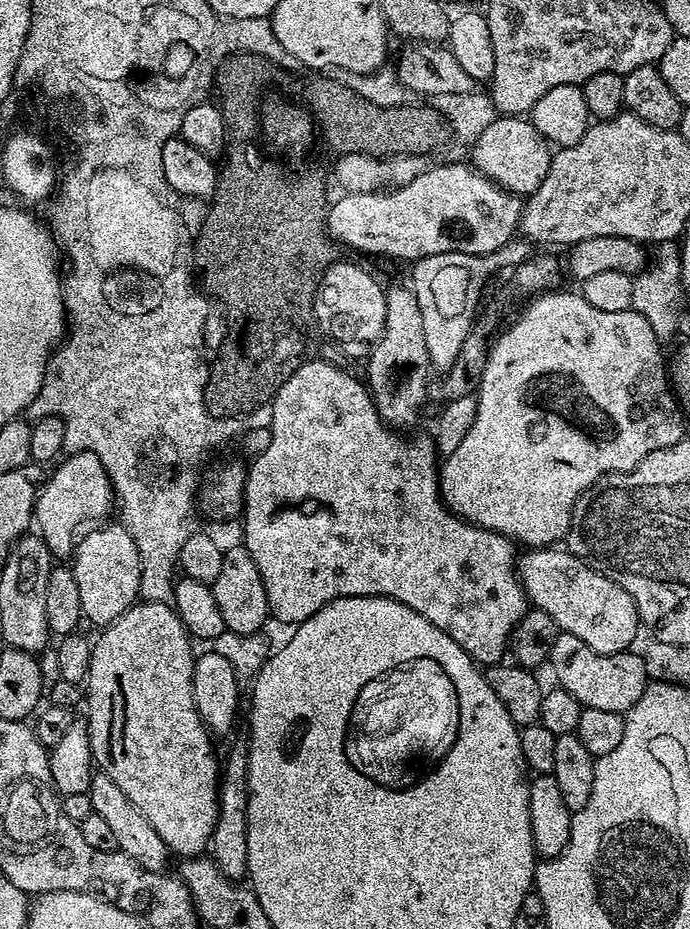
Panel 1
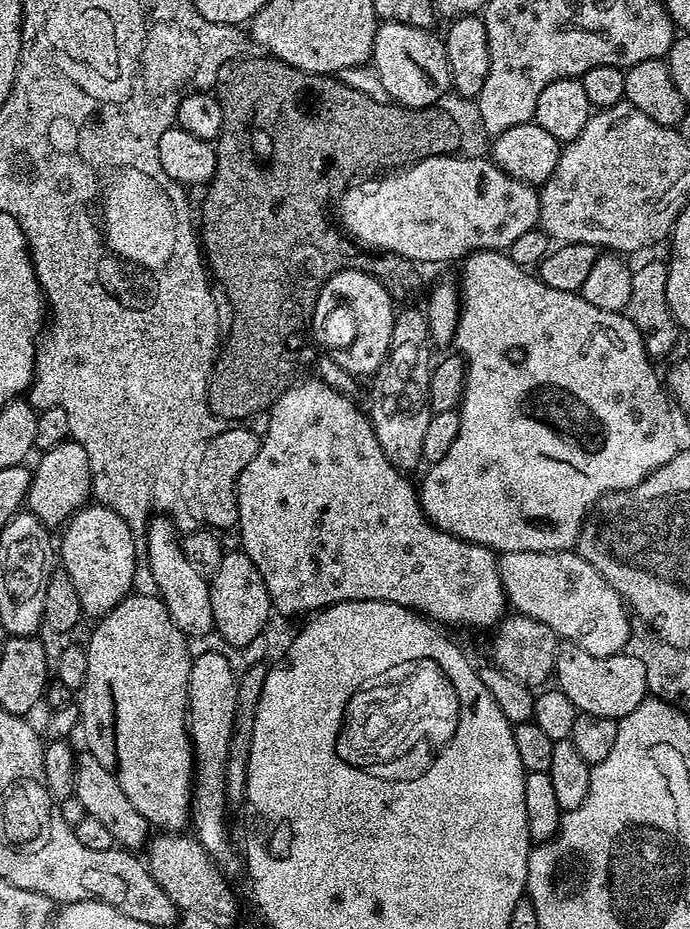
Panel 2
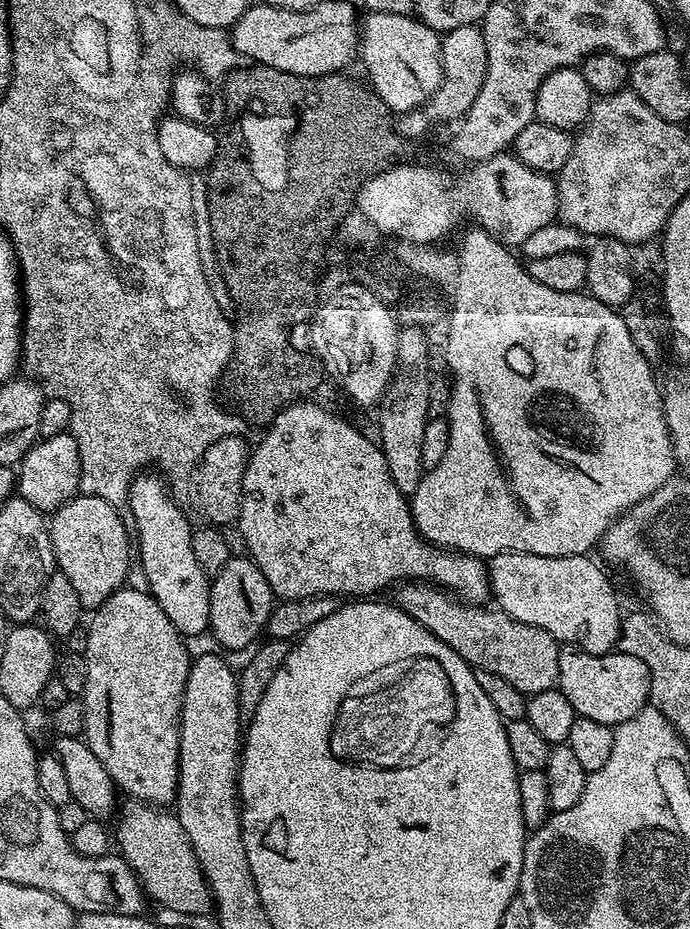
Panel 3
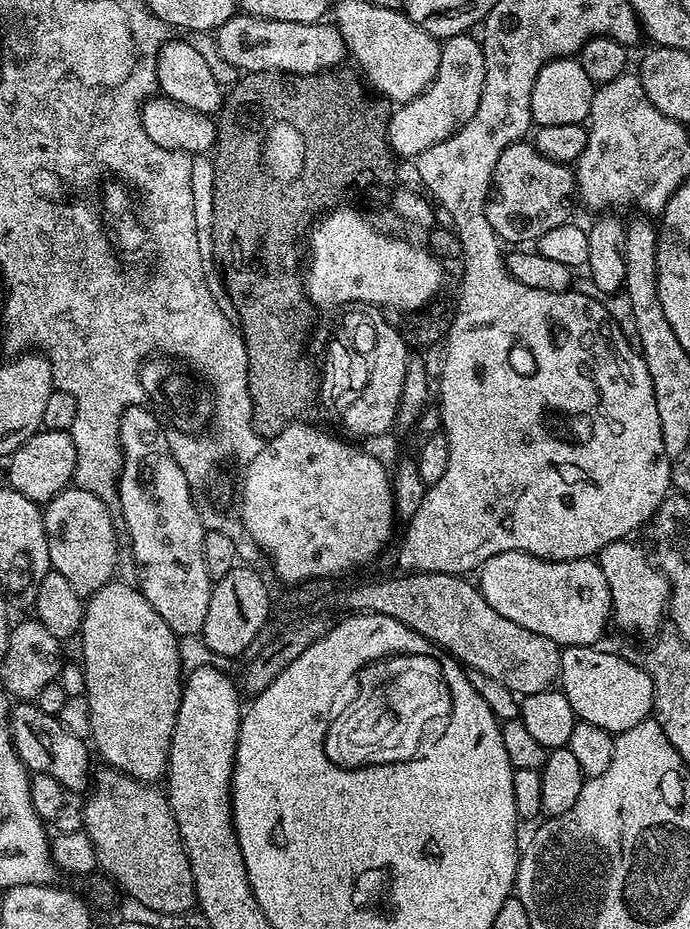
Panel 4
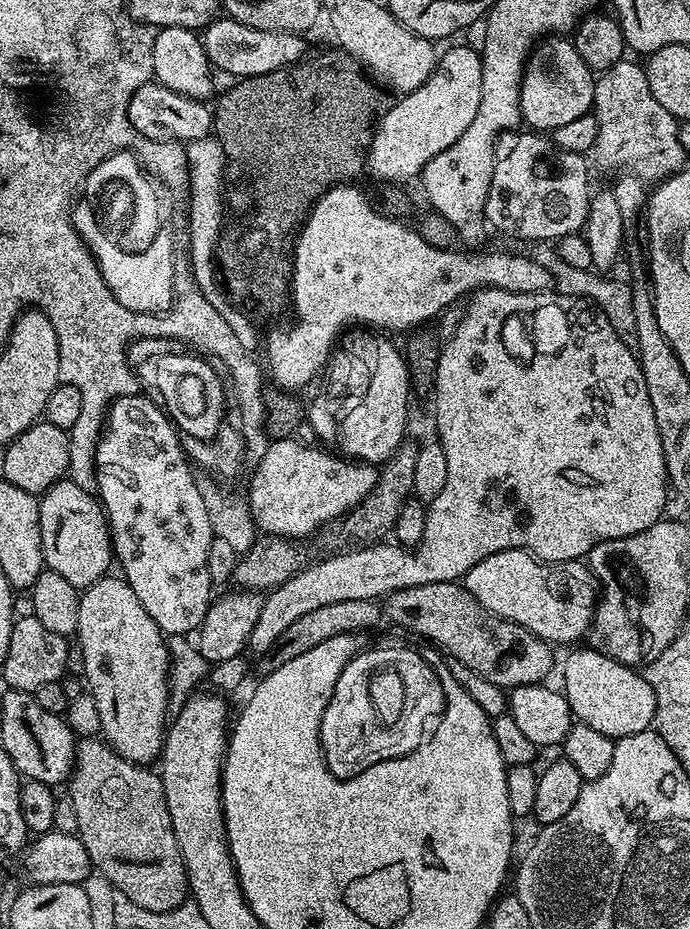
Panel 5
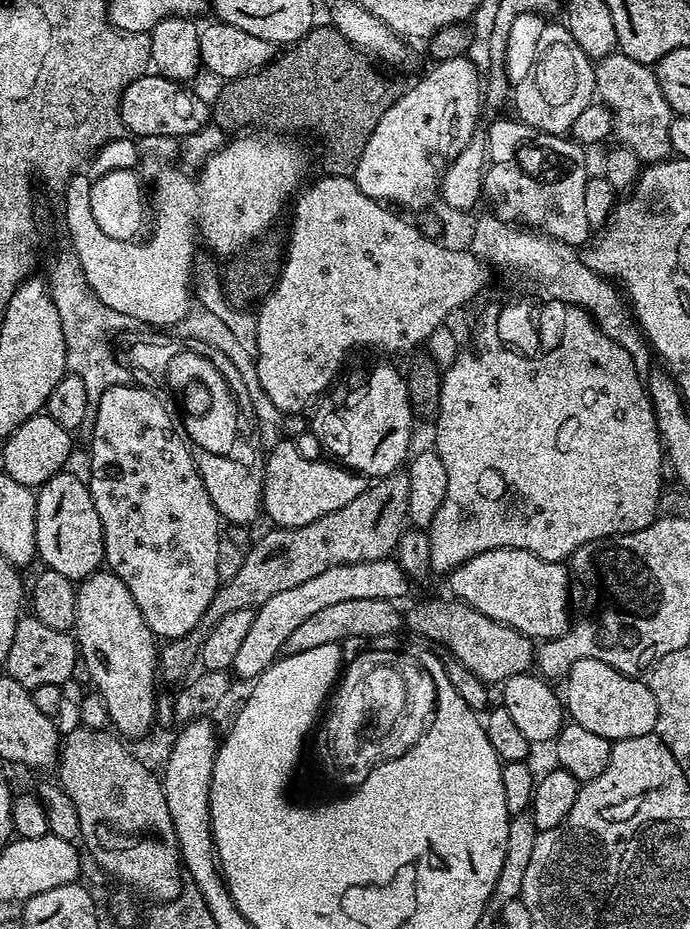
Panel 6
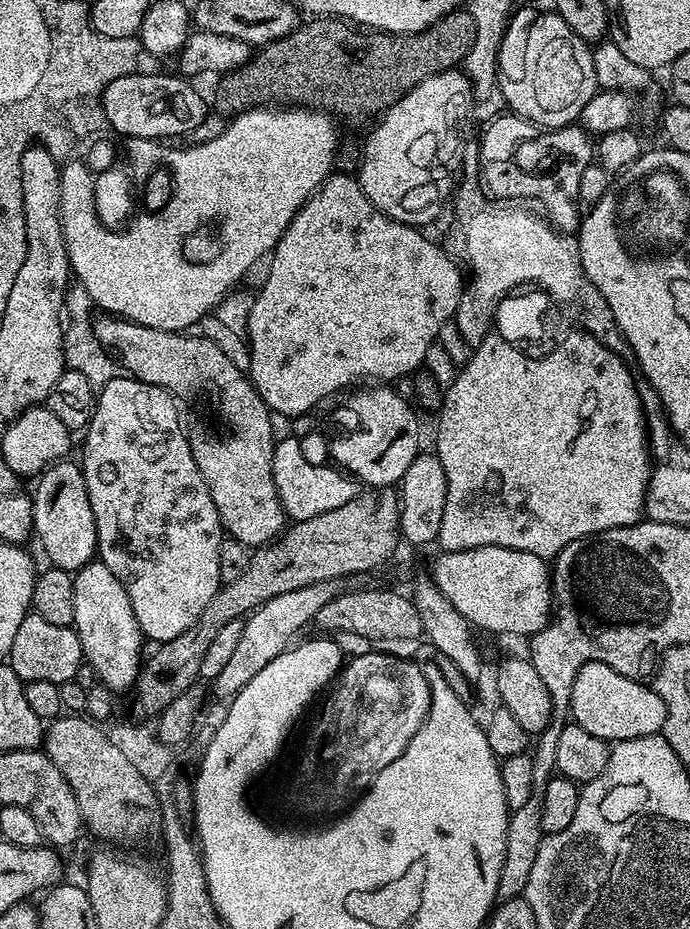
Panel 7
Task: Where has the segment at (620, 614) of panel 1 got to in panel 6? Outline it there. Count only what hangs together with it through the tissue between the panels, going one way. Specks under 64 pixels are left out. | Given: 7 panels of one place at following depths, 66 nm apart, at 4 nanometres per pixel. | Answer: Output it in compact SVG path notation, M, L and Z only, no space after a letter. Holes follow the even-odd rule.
M499 548L486 550L486 554L478 554L462 566L458 566L450 573L452 580L451 595L457 600L464 601L474 610L488 615L490 619L512 627L526 637L536 642L553 640L568 629L570 615L568 616L568 580L570 572L563 563L543 560L532 552L521 548Z

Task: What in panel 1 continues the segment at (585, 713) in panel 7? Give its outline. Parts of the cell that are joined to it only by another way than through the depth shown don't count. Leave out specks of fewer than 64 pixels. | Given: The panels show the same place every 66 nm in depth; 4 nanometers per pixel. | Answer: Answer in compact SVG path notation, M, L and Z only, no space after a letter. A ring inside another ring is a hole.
M559 631L554 638L550 655L552 672L556 675L555 683L565 688L581 706L594 710L614 710L627 714L642 698L646 686L650 683L646 666L635 651L629 650L618 654L598 654L582 642L582 638L574 638L574 634Z

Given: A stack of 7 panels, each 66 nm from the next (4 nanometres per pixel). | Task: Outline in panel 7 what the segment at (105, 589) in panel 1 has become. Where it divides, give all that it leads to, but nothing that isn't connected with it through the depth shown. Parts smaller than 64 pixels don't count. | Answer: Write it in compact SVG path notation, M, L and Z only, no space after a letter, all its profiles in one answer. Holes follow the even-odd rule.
M72 458L57 460L40 473L35 484L36 492L34 488L31 493L32 527L35 535L40 535L40 544L48 555L47 563L75 574L97 555L94 510L90 510L83 467Z

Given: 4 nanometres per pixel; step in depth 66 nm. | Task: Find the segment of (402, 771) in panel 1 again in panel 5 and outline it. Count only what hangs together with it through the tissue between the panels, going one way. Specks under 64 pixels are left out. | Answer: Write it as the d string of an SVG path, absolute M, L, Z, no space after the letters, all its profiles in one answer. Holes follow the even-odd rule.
M414 649L361 650L342 670L334 694L322 714L320 748L324 757L332 760L336 773L357 776L419 748L430 721L439 717L443 710L444 691L440 673L435 667L432 669Z

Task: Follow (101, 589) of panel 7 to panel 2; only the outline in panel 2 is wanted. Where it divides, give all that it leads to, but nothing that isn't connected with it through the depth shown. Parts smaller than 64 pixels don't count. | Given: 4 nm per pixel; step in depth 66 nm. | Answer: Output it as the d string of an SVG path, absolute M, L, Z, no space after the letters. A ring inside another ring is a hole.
M129 594L122 602L118 602L118 606L114 606L114 610L110 614L99 617L95 621L95 628L93 636L88 641L86 647L88 650L88 665L86 666L86 682L78 696L78 707L80 710L80 724L82 725L82 732L84 728L84 740L86 743L87 751L94 754L94 758L98 758L98 762L102 762L102 766L106 766L106 770L110 770L114 774L114 778L118 778L118 786L122 786L126 798L130 798L130 802L134 802L134 810L138 810L138 814L142 814L142 818L146 818L149 825L153 829L163 830L168 834L176 834L181 830L187 829L190 824L190 817L192 815L192 785L194 783L194 757L192 755L192 740L188 736L188 679L190 678L190 666L192 665L192 655L189 652L189 641L186 639L184 633L178 630L178 626L170 618L170 614L166 610L164 601L160 599L159 595L155 596L142 596L139 594Z

